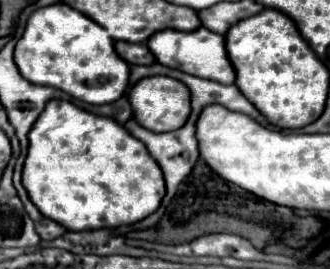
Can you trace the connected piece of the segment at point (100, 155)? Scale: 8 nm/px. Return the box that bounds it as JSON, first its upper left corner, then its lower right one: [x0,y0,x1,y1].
[23,100,165,230]

